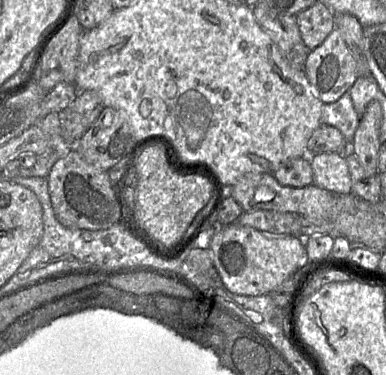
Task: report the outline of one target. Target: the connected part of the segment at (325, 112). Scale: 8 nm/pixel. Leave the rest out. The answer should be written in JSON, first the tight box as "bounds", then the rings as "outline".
{"bounds":[321,91,360,144],"outline":[[[349,91],[337,101],[323,105],[321,123],[337,128],[349,144],[354,139],[359,120],[360,117],[354,109]]]}

